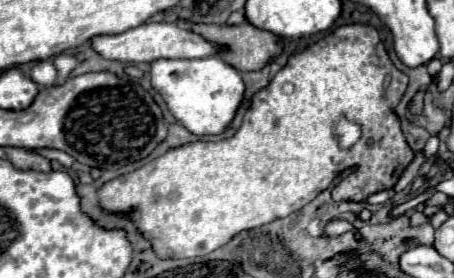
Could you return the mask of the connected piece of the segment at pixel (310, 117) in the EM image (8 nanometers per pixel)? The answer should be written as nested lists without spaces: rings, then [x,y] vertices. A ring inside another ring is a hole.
[[[342,25],[288,59],[288,65],[252,99],[252,107],[232,139],[196,141],[170,149],[144,167],[104,183],[98,191],[98,201],[108,211],[130,213],[146,231],[158,257],[208,255],[230,243],[240,231],[262,227],[298,211],[328,189],[342,171],[372,155],[374,149],[398,149],[400,119],[394,109],[402,93],[404,73],[390,61],[376,27]],[[342,117],[354,119],[362,129],[360,139],[350,149],[340,147],[334,135],[334,127]]]

